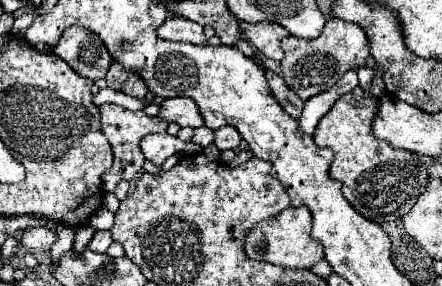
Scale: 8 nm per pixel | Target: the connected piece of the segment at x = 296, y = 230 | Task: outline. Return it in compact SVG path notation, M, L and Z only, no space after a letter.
M290 206L276 214L274 218L262 220L258 226L254 226L244 240L244 250L252 260L264 260L286 268L310 268L312 264L324 258L324 248L316 240L312 240L310 228L312 228L310 210L306 206L300 208Z

